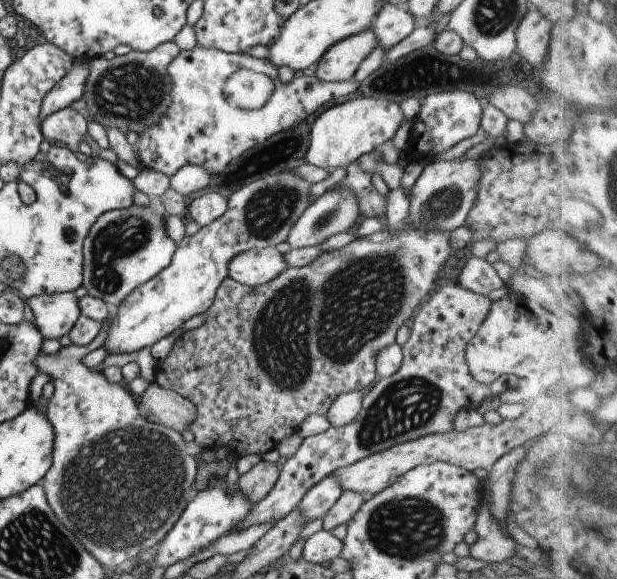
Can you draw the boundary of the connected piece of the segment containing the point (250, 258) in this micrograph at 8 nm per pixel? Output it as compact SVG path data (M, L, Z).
M268 247L238 254L228 266L228 275L240 284L256 286L270 282L287 268L290 266L286 264L284 254L275 247Z

